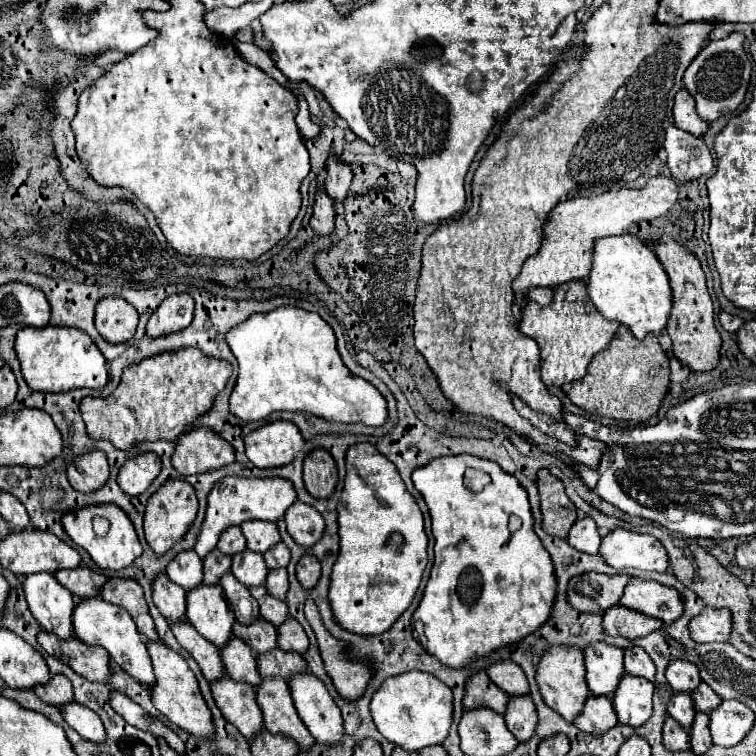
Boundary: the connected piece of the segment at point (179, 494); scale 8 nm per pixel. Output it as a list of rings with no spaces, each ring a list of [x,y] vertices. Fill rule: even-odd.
[[[169,481],[165,483],[147,503],[145,509],[145,539],[149,543],[149,547],[155,551],[155,555],[165,555],[173,543],[177,543],[179,539],[183,539],[183,535],[189,531],[191,523],[195,521],[197,515],[197,497],[195,497],[195,489],[185,483],[185,481]]]

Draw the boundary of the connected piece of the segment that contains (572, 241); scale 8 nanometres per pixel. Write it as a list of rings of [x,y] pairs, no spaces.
[[[653,177],[641,189],[621,187],[615,191],[586,197],[576,194],[557,203],[543,225],[543,241],[537,255],[525,261],[521,273],[513,281],[515,299],[525,297],[531,287],[555,289],[561,283],[585,279],[591,269],[591,249],[597,237],[627,233],[631,223],[661,217],[673,207],[675,201],[677,201],[677,183],[667,177]]]

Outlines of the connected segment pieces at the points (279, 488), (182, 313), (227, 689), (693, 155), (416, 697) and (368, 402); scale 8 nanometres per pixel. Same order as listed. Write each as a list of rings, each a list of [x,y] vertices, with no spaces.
[[[225,477],[221,479],[213,491],[209,493],[209,505],[207,515],[199,533],[199,539],[195,543],[195,553],[205,559],[207,553],[211,553],[221,537],[221,533],[229,527],[239,527],[245,521],[279,521],[285,517],[287,509],[297,501],[293,483],[287,479],[241,479],[241,477]]]
[[[187,293],[167,297],[149,317],[147,337],[157,339],[157,337],[165,337],[189,327],[193,319],[193,305],[195,303]]]
[[[217,681],[211,685],[211,691],[223,717],[229,719],[229,723],[233,723],[251,743],[263,729],[263,711],[255,699],[255,689],[247,683]]]
[[[669,125],[665,131],[665,151],[667,167],[681,183],[701,175],[711,175],[713,171],[713,157],[705,141],[687,131],[679,131],[675,125]]]
[[[409,671],[389,677],[371,699],[371,717],[377,731],[391,743],[405,751],[439,745],[447,739],[453,723],[453,695],[451,689],[423,671]]]
[[[279,307],[275,311],[269,311],[269,313],[255,313],[251,315],[243,327],[235,327],[227,333],[227,345],[229,349],[233,351],[233,355],[237,357],[237,363],[239,363],[239,377],[237,377],[237,385],[231,393],[231,399],[229,399],[229,405],[231,405],[231,413],[243,421],[259,421],[259,419],[265,419],[269,417],[271,413],[277,413],[277,411],[291,411],[291,413],[307,413],[307,415],[315,415],[319,419],[325,419],[325,421],[333,421],[333,423],[363,423],[363,425],[369,425],[369,427],[381,427],[387,423],[389,419],[389,413],[387,413],[387,401],[385,397],[379,393],[379,389],[375,389],[369,381],[365,381],[363,377],[357,377],[353,375],[345,363],[341,361],[341,355],[337,351],[337,345],[335,345],[335,333],[333,329],[317,315],[317,313],[309,313],[309,311],[303,311],[303,309],[297,309],[297,307]]]

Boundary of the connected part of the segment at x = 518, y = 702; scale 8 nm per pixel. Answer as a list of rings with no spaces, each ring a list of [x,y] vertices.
[[[529,695],[511,697],[505,713],[505,723],[519,743],[525,743],[527,739],[531,739],[531,735],[535,735],[539,717]]]

